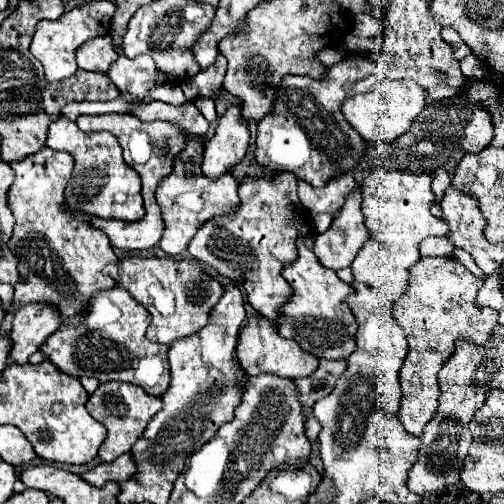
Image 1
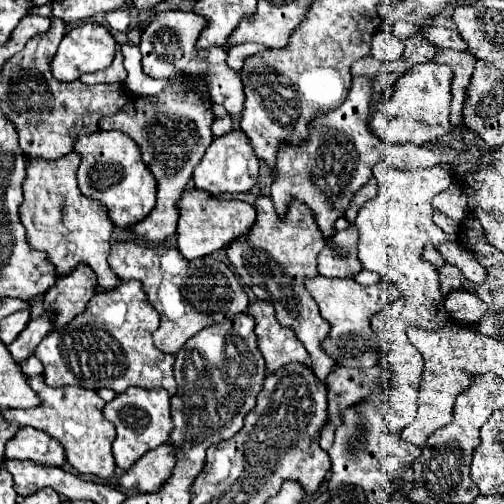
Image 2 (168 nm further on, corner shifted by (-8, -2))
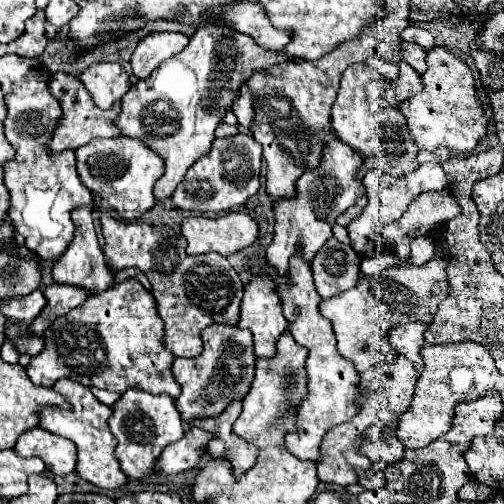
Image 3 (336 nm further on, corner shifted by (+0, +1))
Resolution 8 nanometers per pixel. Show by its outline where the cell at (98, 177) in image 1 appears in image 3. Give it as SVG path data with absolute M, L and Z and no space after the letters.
M134 138L92 140L76 150L78 178L84 186L106 200L122 220L138 220L154 206L152 186L164 172L164 162L144 142Z

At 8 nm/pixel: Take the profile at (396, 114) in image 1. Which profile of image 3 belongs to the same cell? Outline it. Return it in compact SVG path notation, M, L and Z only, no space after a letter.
M436 46L428 52L428 70L422 74L422 82L424 88L398 106L406 118L406 126L414 144L420 150L430 152L438 146L454 152L472 150L486 134L486 116L480 102L476 100L474 78L468 64L454 56L448 48Z

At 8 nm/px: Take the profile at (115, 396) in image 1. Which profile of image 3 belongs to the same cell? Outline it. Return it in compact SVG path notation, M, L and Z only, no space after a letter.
M128 388L128 392L120 396L120 400L112 406L108 426L118 440L114 456L120 462L122 472L134 480L152 476L154 460L158 458L162 448L184 436L180 412L176 410L174 400L168 394L150 394L142 388Z

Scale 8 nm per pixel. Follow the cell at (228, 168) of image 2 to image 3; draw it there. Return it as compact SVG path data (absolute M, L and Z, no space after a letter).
M236 134L226 138L216 138L208 154L204 154L192 168L188 168L184 180L172 194L174 204L180 210L200 210L200 212L228 212L242 206L260 188L260 160L262 148L248 134Z

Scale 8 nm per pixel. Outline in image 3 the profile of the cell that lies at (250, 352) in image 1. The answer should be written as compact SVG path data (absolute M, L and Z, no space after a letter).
M266 276L252 278L250 284L244 288L244 298L242 298L242 306L240 306L240 322L238 322L238 326L240 328L248 328L252 332L256 358L266 358L268 360L268 358L276 356L276 342L286 332L288 322L282 316L280 298L276 296L276 286Z

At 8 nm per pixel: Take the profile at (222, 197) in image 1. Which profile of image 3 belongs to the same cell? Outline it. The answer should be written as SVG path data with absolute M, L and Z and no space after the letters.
M242 212L218 218L184 218L182 234L188 240L188 254L218 252L222 256L250 246L258 236L258 224Z

